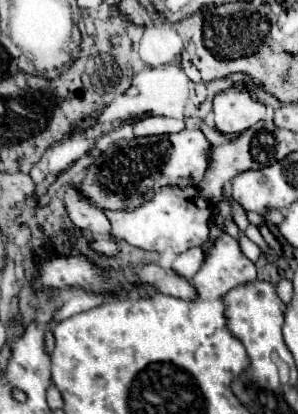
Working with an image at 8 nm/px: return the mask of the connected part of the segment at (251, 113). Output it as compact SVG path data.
M245 87L229 89L213 101L215 127L223 135L239 135L265 119L265 107Z

